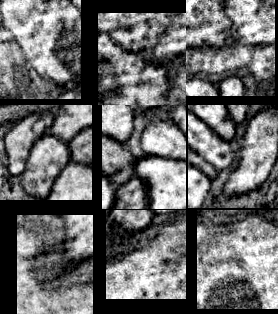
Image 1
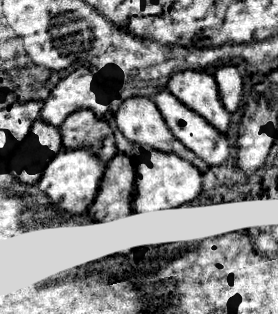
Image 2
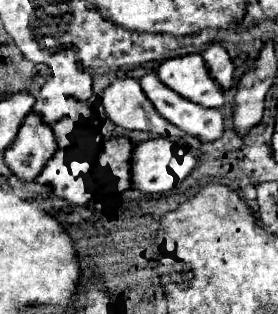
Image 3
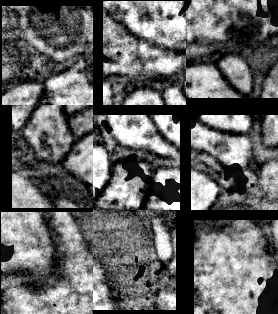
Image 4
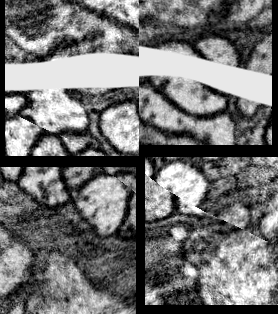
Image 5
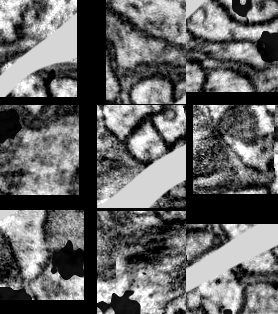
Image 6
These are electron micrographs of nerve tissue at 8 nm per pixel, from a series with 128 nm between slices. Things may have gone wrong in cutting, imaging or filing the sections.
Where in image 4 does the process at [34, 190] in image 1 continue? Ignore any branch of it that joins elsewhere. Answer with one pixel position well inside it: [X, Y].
[47, 133]

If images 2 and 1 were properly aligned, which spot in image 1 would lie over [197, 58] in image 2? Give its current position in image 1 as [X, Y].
[204, 61]

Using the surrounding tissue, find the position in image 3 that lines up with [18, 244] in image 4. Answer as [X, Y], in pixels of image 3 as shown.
[20, 250]

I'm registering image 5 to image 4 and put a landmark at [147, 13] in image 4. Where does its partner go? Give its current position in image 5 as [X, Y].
[118, 0]

